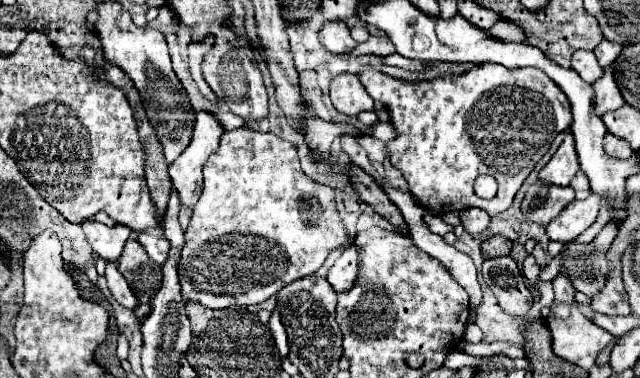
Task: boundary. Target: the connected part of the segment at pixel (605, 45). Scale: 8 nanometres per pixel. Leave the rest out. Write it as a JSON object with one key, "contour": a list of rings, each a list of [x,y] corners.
{"contour":[[[603,39],[603,41],[595,47],[593,53],[597,55],[599,63],[601,63],[603,67],[607,67],[609,63],[615,61],[615,57],[619,55],[621,49],[623,49],[623,45],[619,45],[619,43],[615,43],[615,41],[607,41],[607,39]]]}

